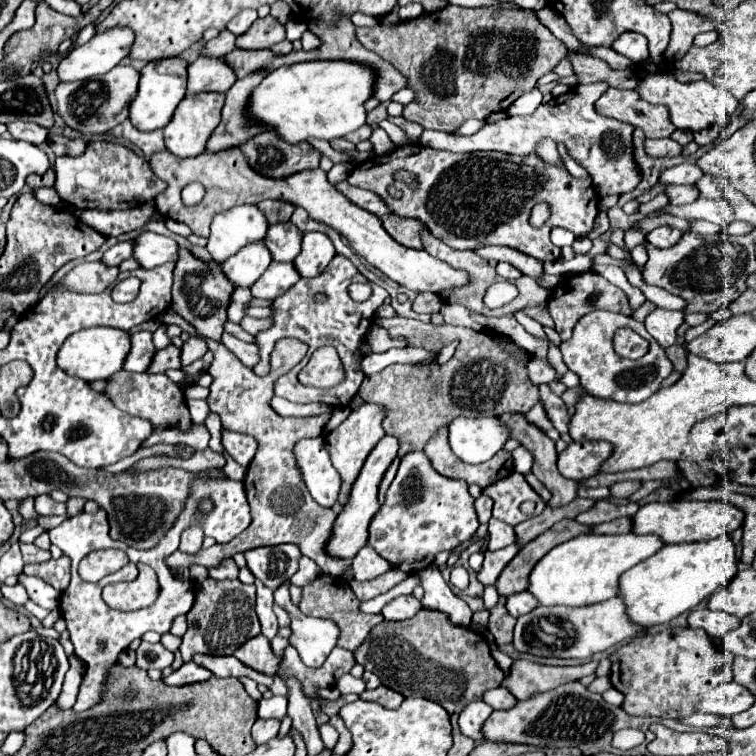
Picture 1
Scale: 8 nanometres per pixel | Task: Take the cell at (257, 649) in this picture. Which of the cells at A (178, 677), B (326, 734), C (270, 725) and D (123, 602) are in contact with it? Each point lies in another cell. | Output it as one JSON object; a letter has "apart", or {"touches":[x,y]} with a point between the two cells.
{"A":"apart","B":"apart","C":"apart","D":"apart"}

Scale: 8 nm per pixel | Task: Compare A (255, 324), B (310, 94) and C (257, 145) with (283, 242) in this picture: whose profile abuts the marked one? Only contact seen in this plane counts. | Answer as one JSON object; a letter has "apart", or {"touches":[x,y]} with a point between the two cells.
{"A":"apart","B":"apart","C":"apart"}

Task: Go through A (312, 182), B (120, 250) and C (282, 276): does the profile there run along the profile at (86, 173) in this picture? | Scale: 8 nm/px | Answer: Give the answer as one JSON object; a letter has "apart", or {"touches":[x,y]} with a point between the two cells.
{"A":{"touches":[158,178]},"B":"apart","C":"apart"}

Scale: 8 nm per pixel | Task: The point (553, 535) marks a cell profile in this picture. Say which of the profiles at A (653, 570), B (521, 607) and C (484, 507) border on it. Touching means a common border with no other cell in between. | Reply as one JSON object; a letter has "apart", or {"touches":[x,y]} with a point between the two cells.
{"A":"apart","B":{"touches":[517,592]},"C":"apart"}

